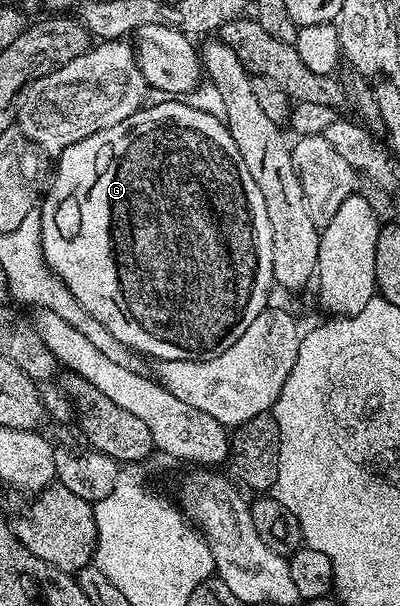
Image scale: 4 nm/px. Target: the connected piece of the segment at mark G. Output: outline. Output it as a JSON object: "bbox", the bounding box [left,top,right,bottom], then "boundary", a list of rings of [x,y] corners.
{"bbox":[39,100,275,362],"boundary":[[[185,100],[161,101],[165,102],[157,102],[154,106],[146,105],[144,108],[136,110],[131,116],[127,116],[127,120],[123,120],[111,128],[103,128],[103,132],[95,132],[91,136],[87,136],[87,140],[79,140],[79,144],[71,144],[59,155],[56,159],[57,171],[53,174],[53,187],[50,188],[46,198],[44,195],[39,206],[41,211],[41,247],[49,269],[65,283],[71,296],[75,296],[77,303],[88,314],[95,316],[95,320],[99,320],[99,324],[103,324],[103,328],[107,328],[107,332],[111,332],[111,336],[115,336],[115,340],[123,340],[125,347],[138,355],[146,354],[147,357],[153,358],[152,360],[157,362],[208,360],[219,356],[219,352],[227,352],[227,348],[231,348],[231,344],[235,344],[235,340],[239,340],[239,336],[243,336],[243,332],[247,332],[247,328],[251,328],[251,320],[255,320],[255,316],[259,316],[259,312],[263,312],[267,308],[268,302],[265,301],[269,298],[269,289],[274,289],[275,286],[273,269],[271,268],[271,224],[267,220],[267,204],[263,200],[262,194],[259,193],[259,187],[256,186],[255,180],[251,180],[251,172],[247,172],[247,164],[243,164],[243,156],[239,152],[239,148],[235,148],[235,140],[231,140],[231,132],[224,121],[207,112],[199,112],[199,108],[191,108],[188,101]]]}

